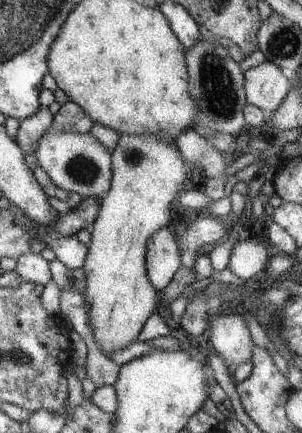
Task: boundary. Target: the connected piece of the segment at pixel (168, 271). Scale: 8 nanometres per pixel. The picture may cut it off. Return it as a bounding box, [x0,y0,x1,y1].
[147,228,185,292]

